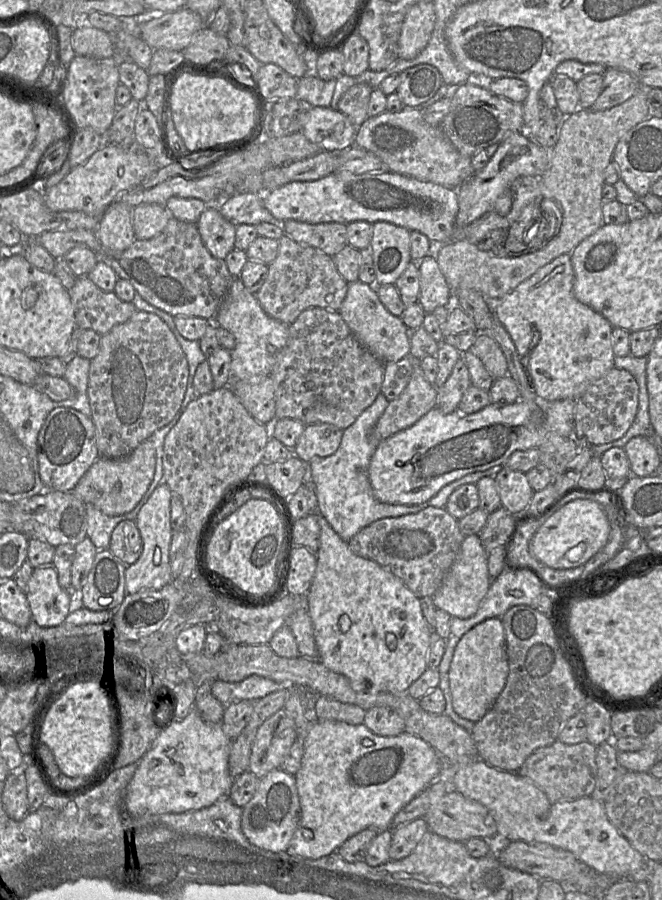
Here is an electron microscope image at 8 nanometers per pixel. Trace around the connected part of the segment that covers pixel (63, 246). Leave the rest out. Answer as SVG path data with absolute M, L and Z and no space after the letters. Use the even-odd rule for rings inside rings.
M170 218L165 229L156 237L149 240L138 240L124 252L115 252L105 249L97 238L95 231L84 229L70 231L50 231L42 233L36 238L25 238L34 240L43 246L49 254L54 257L64 257L75 247L85 247L93 250L100 261L108 264L117 274L118 278L128 280L135 291L149 304L169 313L171 316L200 317L212 321L226 298L229 289L235 279L229 272L225 260L214 258L205 247L197 225Z

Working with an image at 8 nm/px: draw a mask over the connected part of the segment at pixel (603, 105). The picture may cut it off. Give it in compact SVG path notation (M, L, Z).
M607 68L603 74L602 92L590 109L602 111L622 104L640 87L642 86L631 73L617 68Z

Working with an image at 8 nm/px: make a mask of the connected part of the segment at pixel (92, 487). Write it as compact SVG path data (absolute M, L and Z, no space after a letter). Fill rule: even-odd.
M150 440L141 442L123 458L99 457L81 477L73 493L85 504L93 504L109 516L132 511L149 488L156 469L156 452Z

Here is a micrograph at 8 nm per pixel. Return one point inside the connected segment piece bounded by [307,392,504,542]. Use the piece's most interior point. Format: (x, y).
(345, 498)

